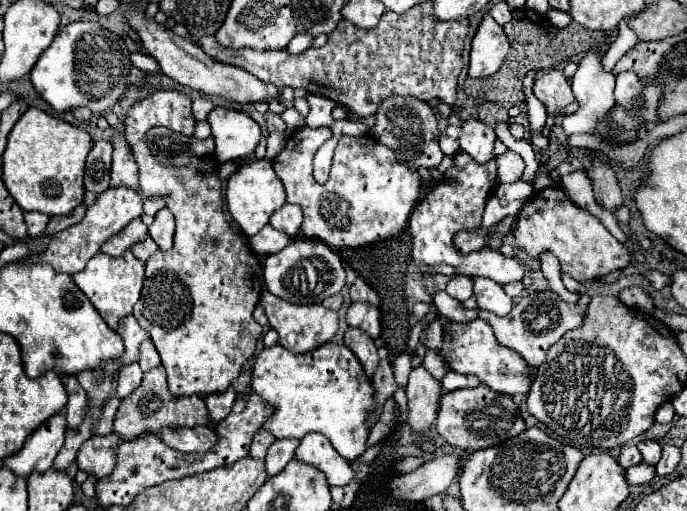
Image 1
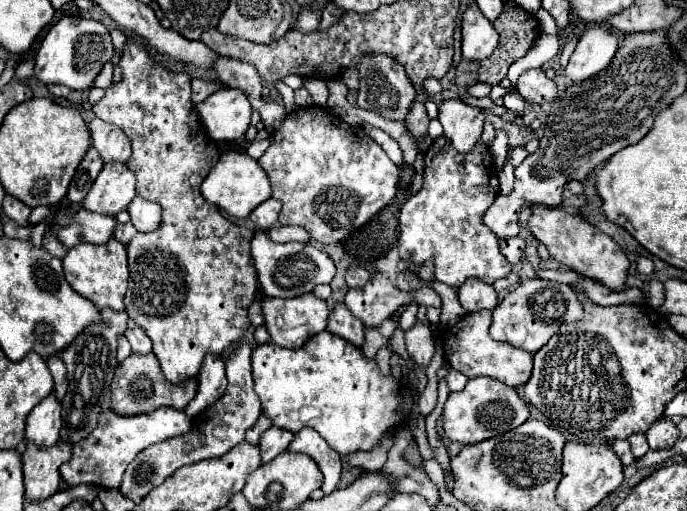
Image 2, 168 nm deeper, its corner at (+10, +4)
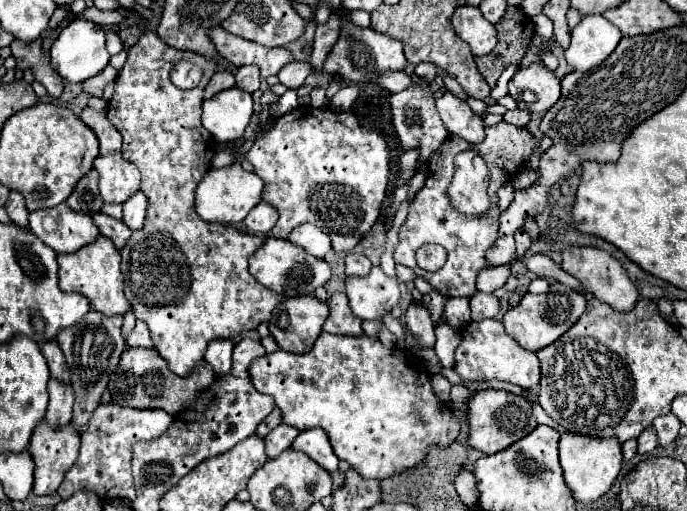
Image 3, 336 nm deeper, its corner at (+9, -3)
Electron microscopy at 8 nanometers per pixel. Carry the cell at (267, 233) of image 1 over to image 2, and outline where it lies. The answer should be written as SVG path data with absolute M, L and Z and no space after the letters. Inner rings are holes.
M274 227L268 231L270 239L276 243L288 243L288 241L310 241L310 233L304 227Z

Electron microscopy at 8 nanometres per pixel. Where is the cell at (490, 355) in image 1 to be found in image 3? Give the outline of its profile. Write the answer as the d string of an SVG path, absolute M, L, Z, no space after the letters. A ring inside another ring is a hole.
M481 320L469 322L461 328L461 344L455 350L455 372L461 380L475 388L489 382L509 382L525 390L533 390L539 384L539 360L533 352L521 350L521 346L503 330L499 320Z

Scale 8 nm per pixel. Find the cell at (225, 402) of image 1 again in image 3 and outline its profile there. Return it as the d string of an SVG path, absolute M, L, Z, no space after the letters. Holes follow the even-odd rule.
M219 340L219 342L211 342L209 344L209 348L205 352L205 362L213 368L217 378L229 376L231 350L233 350L233 342L231 340Z

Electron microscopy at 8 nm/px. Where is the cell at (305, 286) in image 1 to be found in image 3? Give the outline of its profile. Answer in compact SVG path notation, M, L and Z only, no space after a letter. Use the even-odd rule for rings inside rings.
M269 236L263 246L249 256L249 270L263 286L285 298L311 296L319 286L325 286L331 280L331 268L323 258L315 258L301 246L295 246L287 240L277 240L273 236Z

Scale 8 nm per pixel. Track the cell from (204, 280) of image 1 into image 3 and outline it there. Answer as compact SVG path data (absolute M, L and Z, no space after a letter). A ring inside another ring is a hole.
M145 32L127 48L127 62L117 74L115 94L107 104L107 118L123 136L123 158L135 162L141 170L141 192L145 192L149 200L143 230L133 232L127 246L121 250L125 298L129 300L135 318L149 326L155 350L169 362L169 370L177 376L191 374L191 370L203 360L209 342L235 338L245 330L255 330L261 322L271 318L273 308L281 302L277 294L261 286L261 282L249 274L249 254L263 244L263 238L257 234L245 234L229 224L209 224L195 212L197 182L201 182L207 170L211 170L213 154L219 150L219 144L201 126L203 86L207 86L215 70L217 66L207 58L171 48L153 32ZM179 60L189 60L203 70L197 88L181 90L171 82L169 74Z

